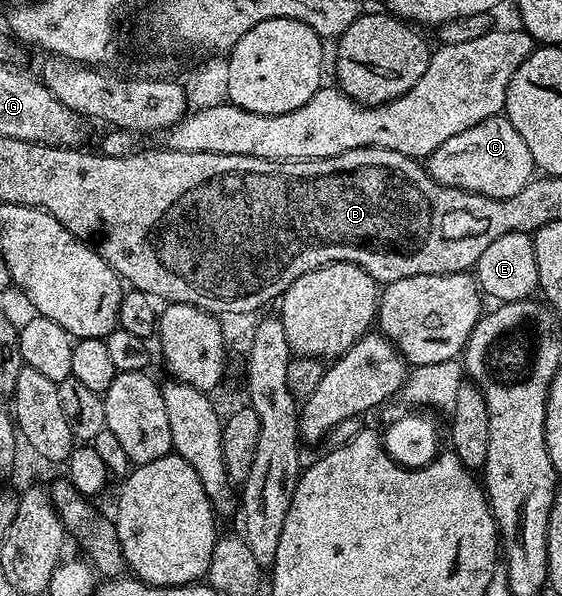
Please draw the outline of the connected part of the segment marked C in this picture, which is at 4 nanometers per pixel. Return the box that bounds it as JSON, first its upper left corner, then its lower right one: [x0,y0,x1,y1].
[425,116,536,198]

